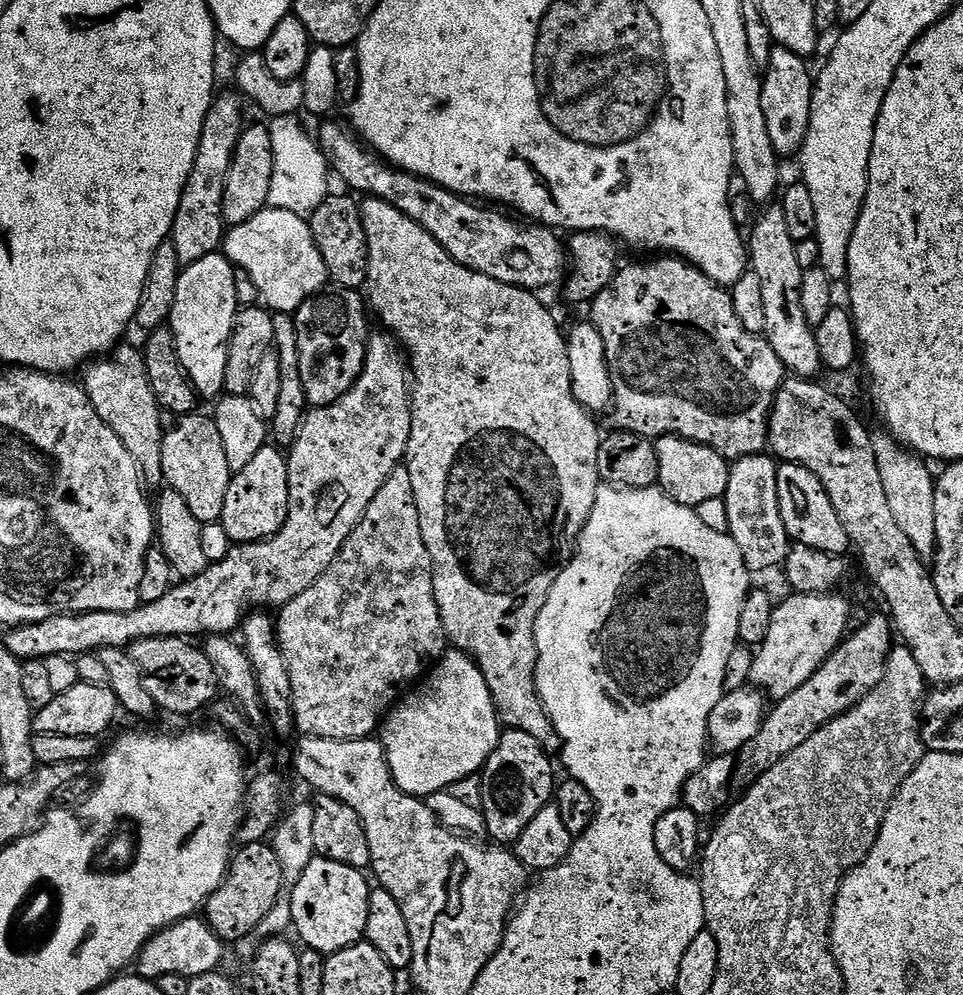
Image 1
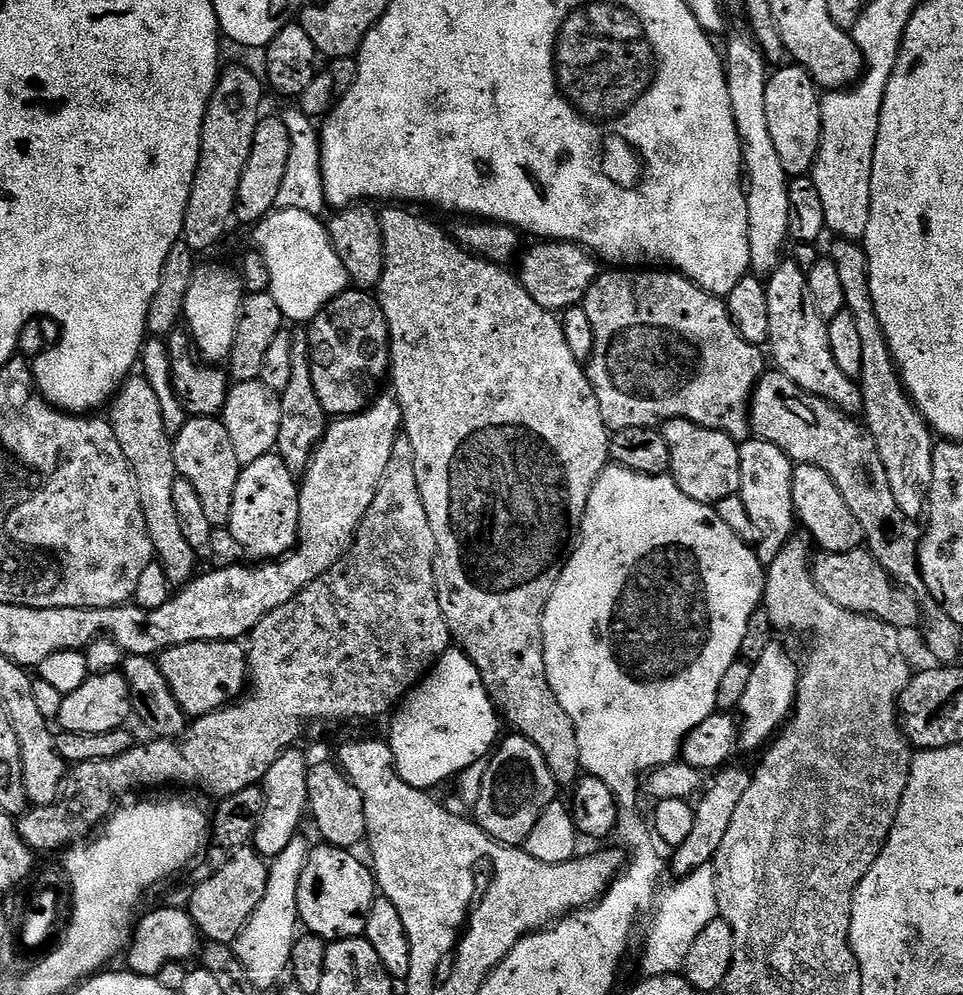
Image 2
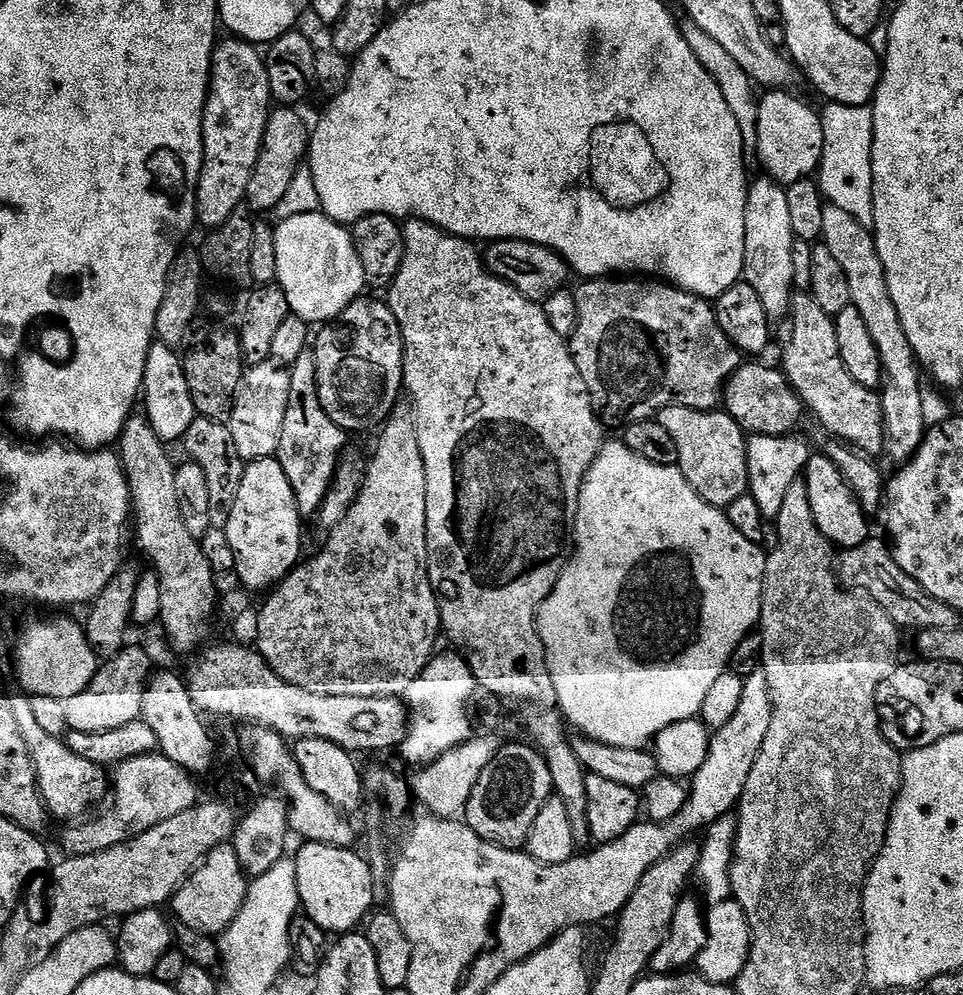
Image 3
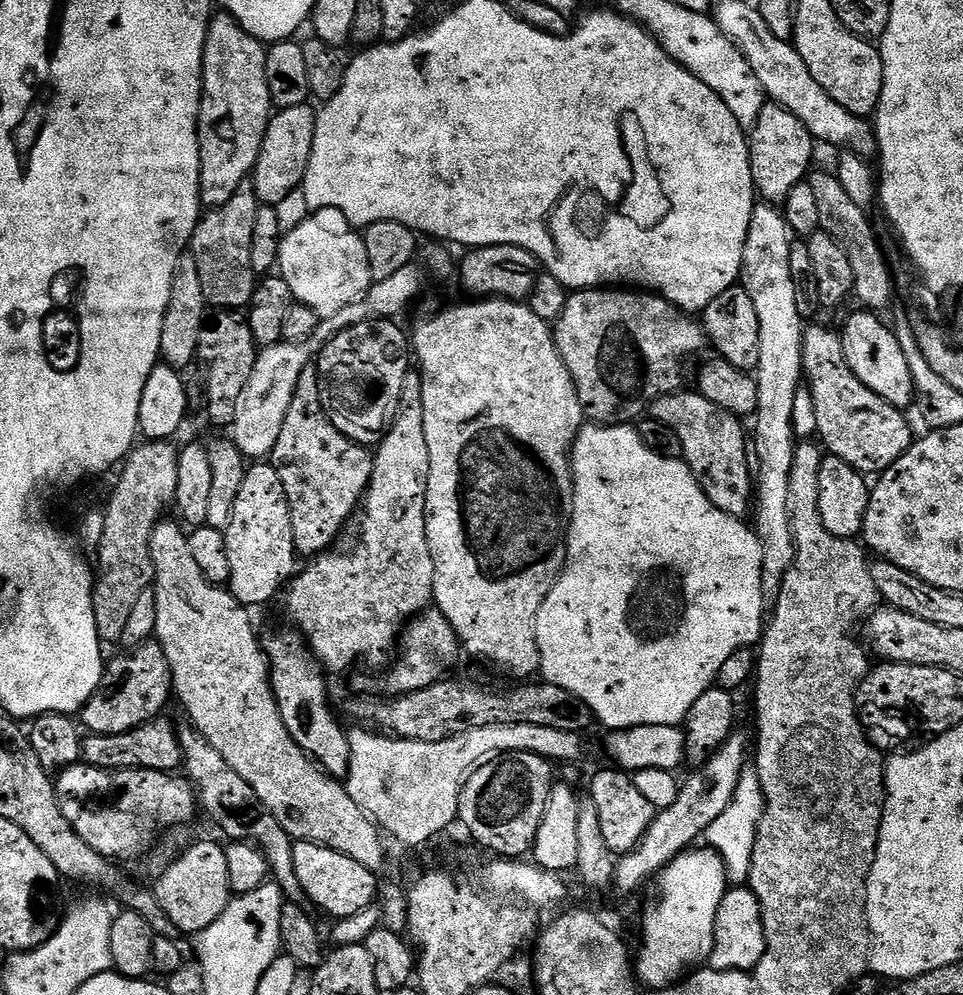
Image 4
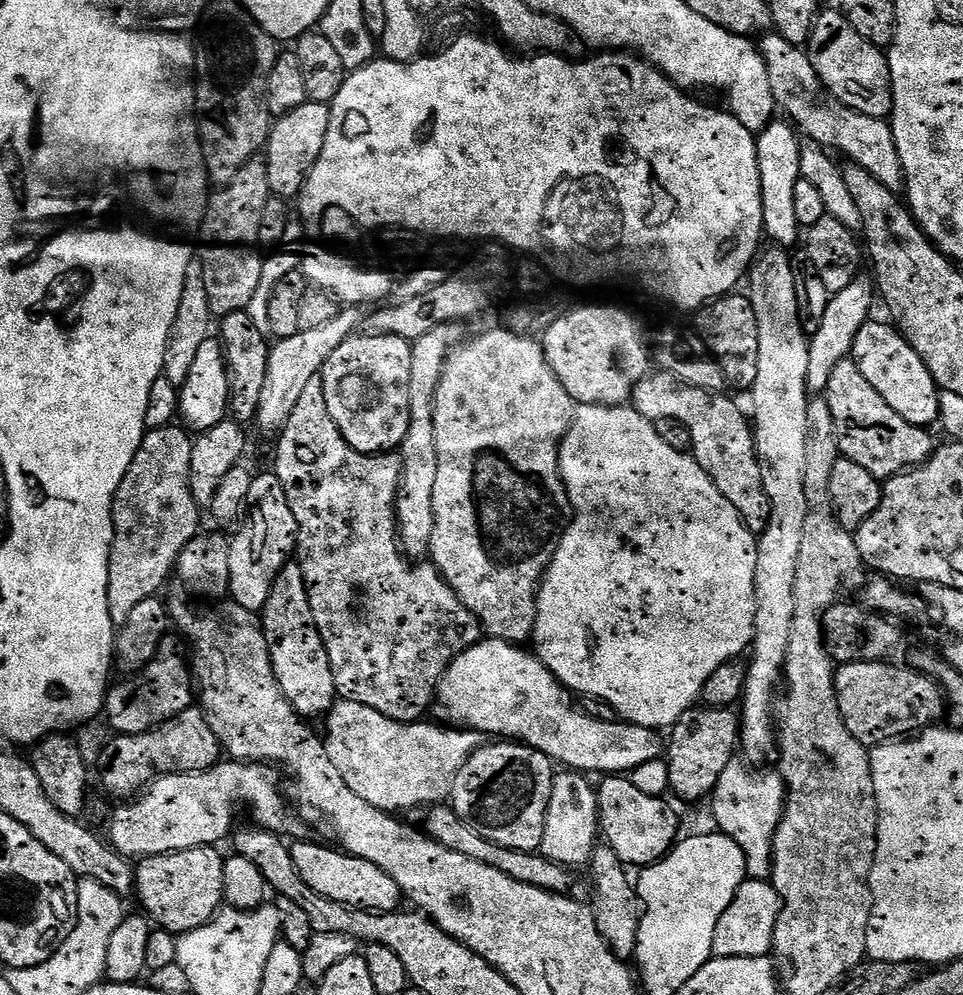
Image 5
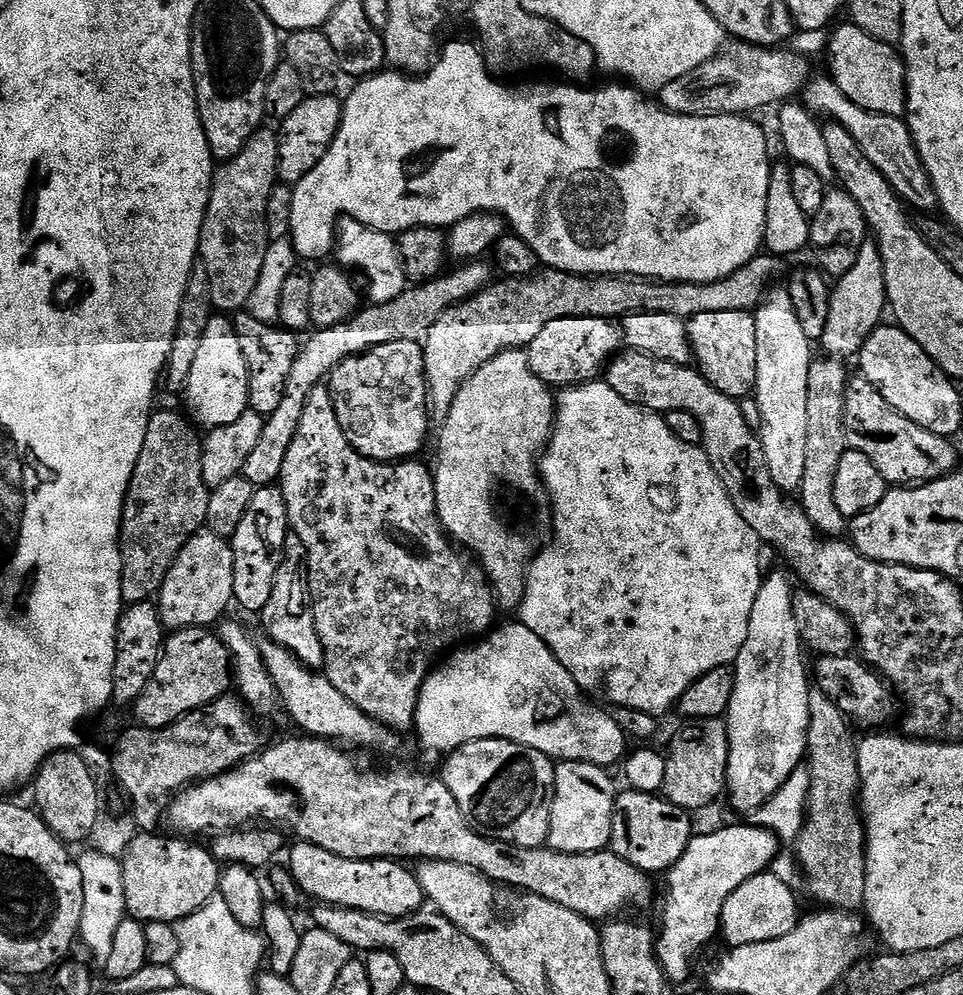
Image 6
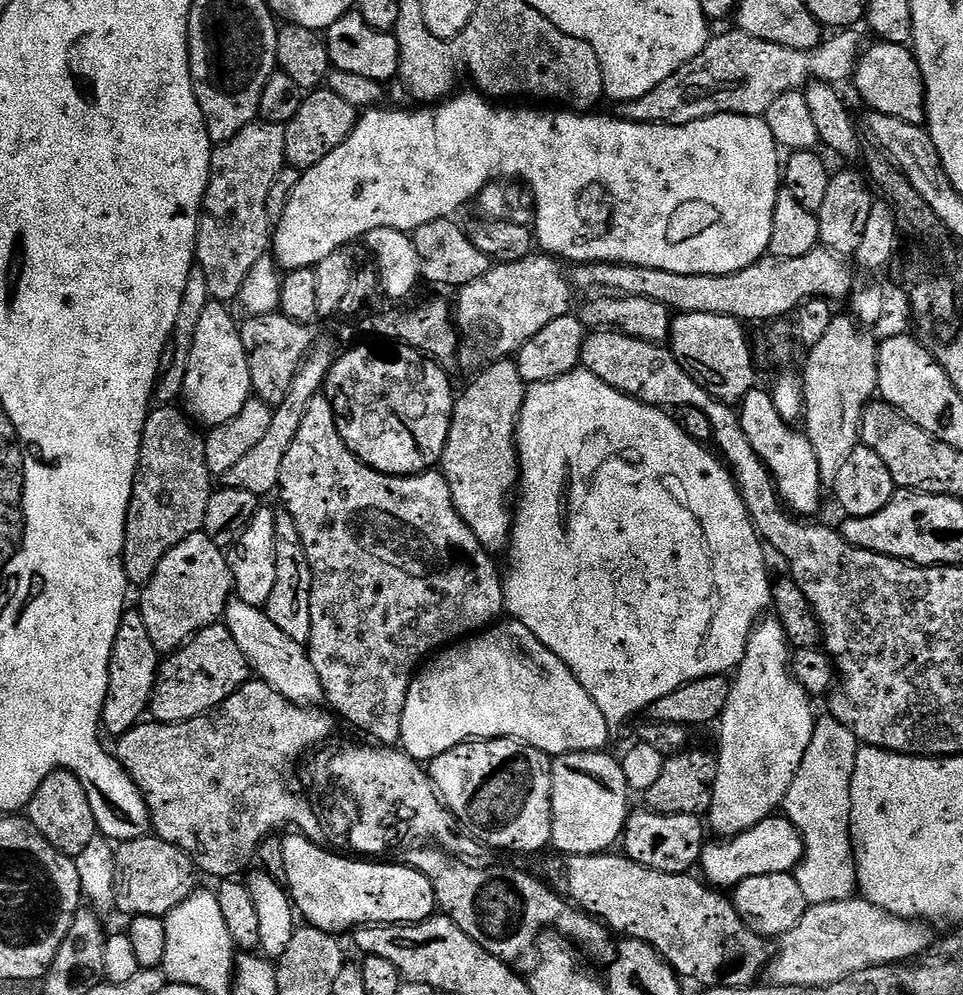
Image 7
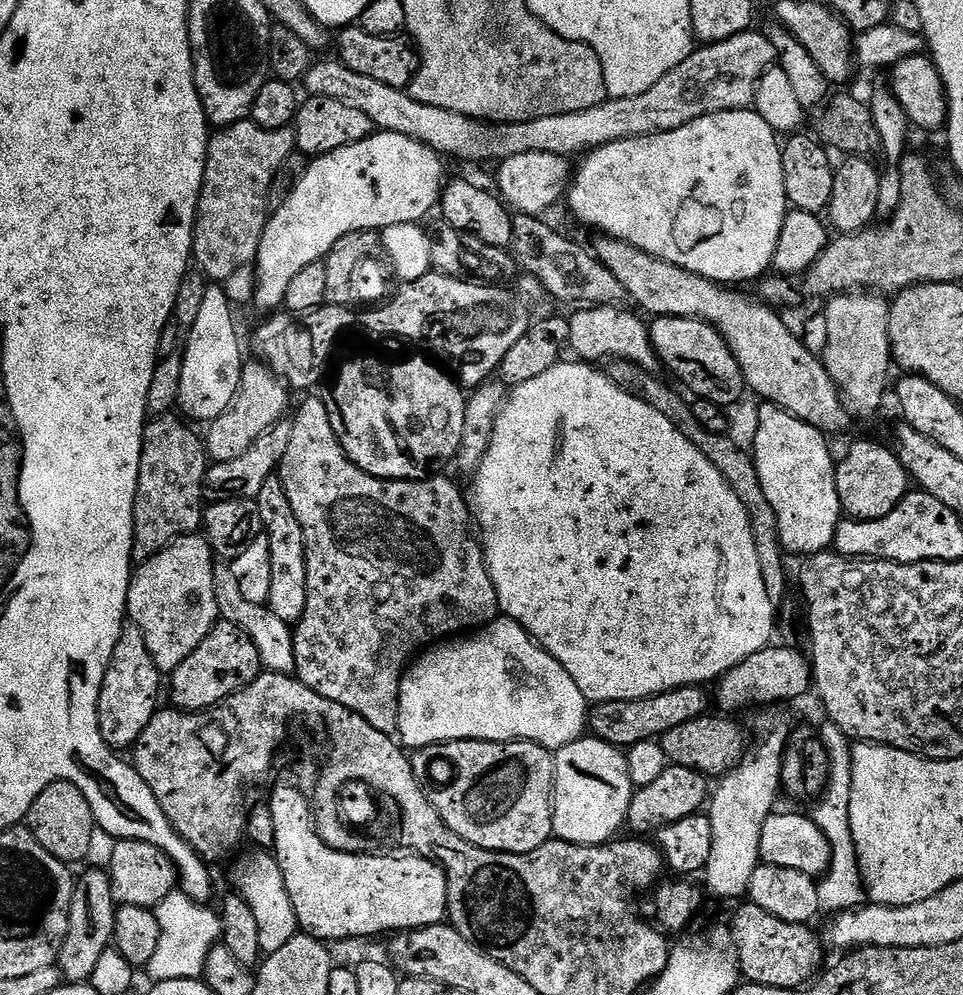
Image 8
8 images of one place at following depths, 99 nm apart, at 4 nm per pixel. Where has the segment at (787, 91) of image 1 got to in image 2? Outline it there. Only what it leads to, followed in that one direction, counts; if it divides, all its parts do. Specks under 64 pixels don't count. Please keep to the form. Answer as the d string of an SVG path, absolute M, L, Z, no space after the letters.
M795 62L777 67L766 82L766 122L770 125L770 138L778 150L782 170L786 170L789 178L809 175L816 163L822 134L820 97L812 76Z

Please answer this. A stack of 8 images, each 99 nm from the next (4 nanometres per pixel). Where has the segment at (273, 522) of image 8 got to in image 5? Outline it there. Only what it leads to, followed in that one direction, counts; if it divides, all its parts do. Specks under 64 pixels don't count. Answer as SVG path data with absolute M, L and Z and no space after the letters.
M289 562L278 574L270 590L270 598L266 598L262 623L278 686L290 706L301 718L327 717L338 693L334 674L330 670L330 654L326 654L322 634L314 622L306 582L299 563Z

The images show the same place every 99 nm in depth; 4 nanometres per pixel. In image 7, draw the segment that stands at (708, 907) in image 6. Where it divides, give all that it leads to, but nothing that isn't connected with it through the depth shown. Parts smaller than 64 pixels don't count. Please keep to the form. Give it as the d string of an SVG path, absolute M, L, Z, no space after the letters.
M783 815L768 816L758 826L746 830L729 842L709 843L700 855L699 867L704 868L703 879L720 890L732 890L746 878L758 874L792 872L804 858L804 839L799 829Z

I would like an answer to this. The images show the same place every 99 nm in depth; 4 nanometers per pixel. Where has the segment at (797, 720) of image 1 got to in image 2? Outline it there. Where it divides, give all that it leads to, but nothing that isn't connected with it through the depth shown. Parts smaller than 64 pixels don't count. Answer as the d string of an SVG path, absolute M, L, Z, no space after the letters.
M732 767L719 769L713 775L716 777L713 778L712 785L709 783L695 801L694 826L682 846L678 846L671 853L670 872L671 875L673 872L673 877L694 876L699 867L711 865L715 861L718 846L722 846L722 838L726 838L726 830L730 830L730 818L734 818L734 810L738 810L738 802L742 802L742 794L746 794L752 781L752 772L749 769Z

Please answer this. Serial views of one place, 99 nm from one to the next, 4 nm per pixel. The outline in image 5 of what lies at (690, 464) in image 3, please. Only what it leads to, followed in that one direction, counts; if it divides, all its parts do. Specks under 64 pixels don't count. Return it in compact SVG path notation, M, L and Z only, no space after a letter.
M656 370L646 378L642 378L642 382L638 382L638 386L632 388L630 404L631 407L638 410L638 414L642 414L647 420L653 422L662 418L678 418L678 422L682 422L686 426L686 430L690 430L692 439L690 455L696 459L698 466L702 466L702 470L706 470L706 474L710 474L714 486L718 486L718 490L722 490L722 498L726 498L726 502L730 502L730 506L734 506L734 510L738 510L738 514L744 520L747 528L763 529L768 519L768 499L766 490L762 486L762 470L758 466L756 457L754 428L749 417L748 420L744 417L743 410L728 397L728 394L702 390L698 386L690 386L686 382L682 382L674 374Z

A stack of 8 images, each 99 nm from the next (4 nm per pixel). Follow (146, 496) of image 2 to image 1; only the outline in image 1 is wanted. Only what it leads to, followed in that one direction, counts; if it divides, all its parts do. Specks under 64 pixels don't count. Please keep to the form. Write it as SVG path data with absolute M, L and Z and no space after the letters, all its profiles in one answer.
M128 342L121 343L111 354L89 363L83 372L82 387L98 418L102 418L102 422L106 422L106 426L110 426L110 430L122 438L122 446L130 450L134 462L140 468L143 483L149 489L159 489L164 484L162 442L166 423L160 418L162 409L158 398L154 398L154 390L146 374L143 351L139 347L131 348Z

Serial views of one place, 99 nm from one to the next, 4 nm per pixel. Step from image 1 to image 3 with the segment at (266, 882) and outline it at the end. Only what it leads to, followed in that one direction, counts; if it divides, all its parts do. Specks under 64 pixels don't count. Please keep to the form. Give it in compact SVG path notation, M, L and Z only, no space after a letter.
M219 844L196 869L194 875L172 895L170 909L172 908L173 914L177 916L177 921L190 926L190 930L198 930L198 934L219 938L234 922L234 918L238 918L238 910L242 910L248 897L249 883L250 877L239 862L233 845Z

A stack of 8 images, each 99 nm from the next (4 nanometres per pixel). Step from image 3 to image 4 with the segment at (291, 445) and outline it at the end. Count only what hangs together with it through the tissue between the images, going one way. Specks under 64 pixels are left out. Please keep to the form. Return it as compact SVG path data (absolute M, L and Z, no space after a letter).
M315 367L302 370L302 378L298 378L298 386L294 386L294 398L290 401L290 410L286 410L286 422L282 422L282 434L278 434L278 442L274 446L270 463L278 470L278 478L282 478L282 490L286 490L286 498L290 506L290 518L294 530L296 551L301 557L315 558L321 552L327 552L337 543L340 531L348 519L357 515L361 507L368 483L372 477L374 456L365 445L356 444L346 438L330 422L320 397L320 376Z

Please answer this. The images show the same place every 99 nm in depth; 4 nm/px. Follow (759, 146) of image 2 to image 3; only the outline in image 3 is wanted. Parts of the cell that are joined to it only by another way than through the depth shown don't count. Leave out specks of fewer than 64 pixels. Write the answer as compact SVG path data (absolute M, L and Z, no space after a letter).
M771 178L753 179L746 202L746 254L744 255L743 283L754 286L766 314L770 318L787 317L794 295L794 242L796 235L790 226L790 210L786 203L785 185Z

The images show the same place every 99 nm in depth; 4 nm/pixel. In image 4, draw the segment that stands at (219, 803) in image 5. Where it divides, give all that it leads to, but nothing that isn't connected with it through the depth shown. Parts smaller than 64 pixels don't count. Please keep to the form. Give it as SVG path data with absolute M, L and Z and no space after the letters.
M81 762L63 769L54 783L62 818L70 822L86 846L113 862L142 855L160 824L176 828L190 823L198 813L192 782L180 774L145 768L94 768Z

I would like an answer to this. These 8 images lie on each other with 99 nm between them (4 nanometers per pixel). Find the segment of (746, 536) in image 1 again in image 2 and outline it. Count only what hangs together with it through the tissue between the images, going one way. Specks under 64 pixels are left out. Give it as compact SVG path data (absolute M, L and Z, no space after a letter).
M749 438L740 444L738 494L754 525L757 536L757 556L760 563L767 566L778 556L782 546L795 533L796 519L793 510L793 470L794 462L788 453L773 449L765 440Z

